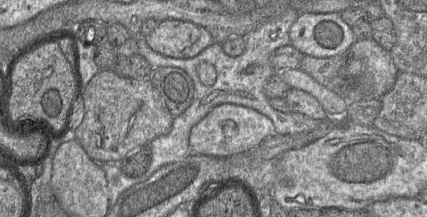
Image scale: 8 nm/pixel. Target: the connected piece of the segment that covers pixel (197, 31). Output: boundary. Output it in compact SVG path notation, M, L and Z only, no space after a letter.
M182 20L159 22L144 40L155 52L181 59L193 58L215 43L204 27Z

